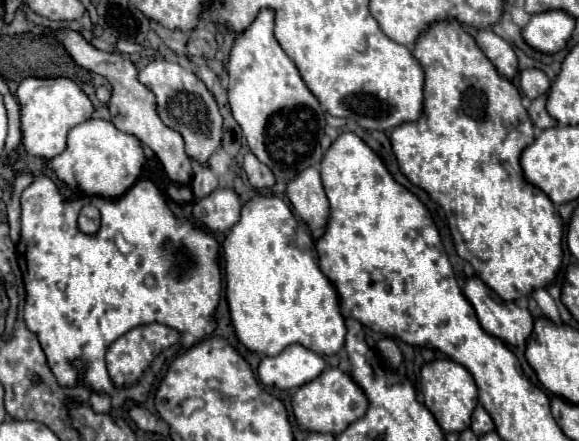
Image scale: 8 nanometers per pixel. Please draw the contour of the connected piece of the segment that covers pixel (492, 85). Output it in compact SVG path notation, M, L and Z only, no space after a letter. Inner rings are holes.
M441 21L441 23L435 23L433 27L429 27L429 31L425 31L417 39L413 55L417 57L417 61L423 65L423 71L425 71L425 107L423 107L423 115L421 115L419 121L403 123L403 125L395 127L395 131L391 133L391 145L393 145L393 153L395 153L397 161L399 161L399 169L403 171L403 175L413 185L425 189L431 195L431 199L437 201L443 207L443 211L447 215L447 221L449 221L449 229L451 229L453 241L455 241L457 255L461 259L469 261L473 265L473 269L477 271L479 279L487 287L491 287L501 299L505 299L505 301L517 301L519 297L529 297L529 293L533 293L535 289L545 289L545 287L553 285L555 279L557 279L559 267L561 267L561 257L563 257L563 249L561 249L563 223L561 223L561 217L559 217L553 201L539 187L533 187L531 183L527 183L527 179L523 175L523 169L519 165L519 157L521 157L523 149L527 145L531 145L533 139L535 139L533 137L533 123L531 123L531 117L527 115L525 107L521 105L521 93L519 93L519 89L509 79L503 79L499 75L499 71L495 69L495 65L475 45L475 39L457 21Z

